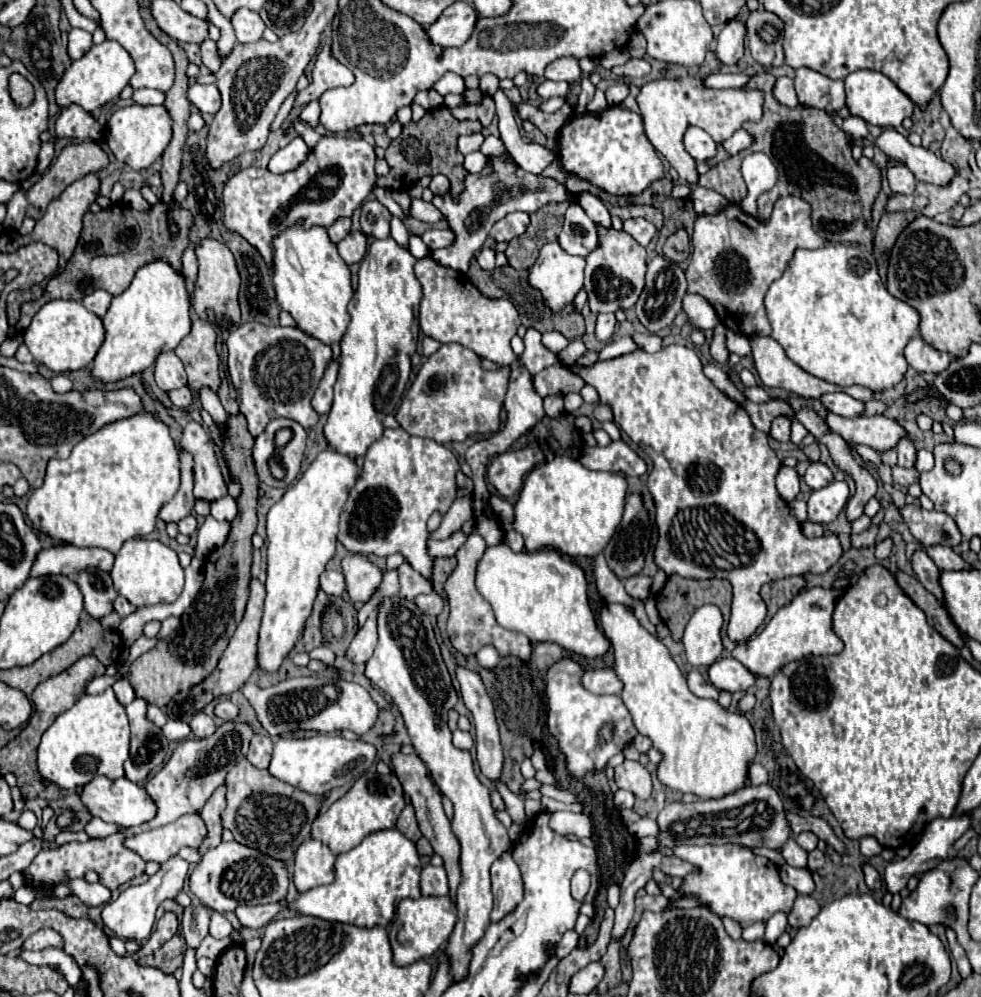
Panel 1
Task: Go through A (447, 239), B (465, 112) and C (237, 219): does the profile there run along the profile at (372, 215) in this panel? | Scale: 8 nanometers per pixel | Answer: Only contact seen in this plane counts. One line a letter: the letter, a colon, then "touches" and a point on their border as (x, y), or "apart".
A: apart
B: apart
C: touches (363, 202)

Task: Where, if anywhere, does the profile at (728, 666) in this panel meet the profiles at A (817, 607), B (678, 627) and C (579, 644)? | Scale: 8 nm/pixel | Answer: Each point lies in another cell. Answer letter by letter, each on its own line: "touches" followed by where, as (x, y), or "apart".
A: touches (744, 665)
B: apart
C: apart

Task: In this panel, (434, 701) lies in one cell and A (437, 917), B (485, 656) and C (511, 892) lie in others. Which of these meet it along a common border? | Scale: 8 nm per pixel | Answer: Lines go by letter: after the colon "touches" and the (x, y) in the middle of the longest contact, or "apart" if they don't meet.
A: touches (454, 925)
B: apart
C: touches (498, 858)

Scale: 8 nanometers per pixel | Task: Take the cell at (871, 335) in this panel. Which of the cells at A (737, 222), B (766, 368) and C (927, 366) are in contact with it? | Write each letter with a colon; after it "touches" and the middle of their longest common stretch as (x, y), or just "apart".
A: touches (779, 278)
B: touches (813, 374)
C: touches (904, 349)

